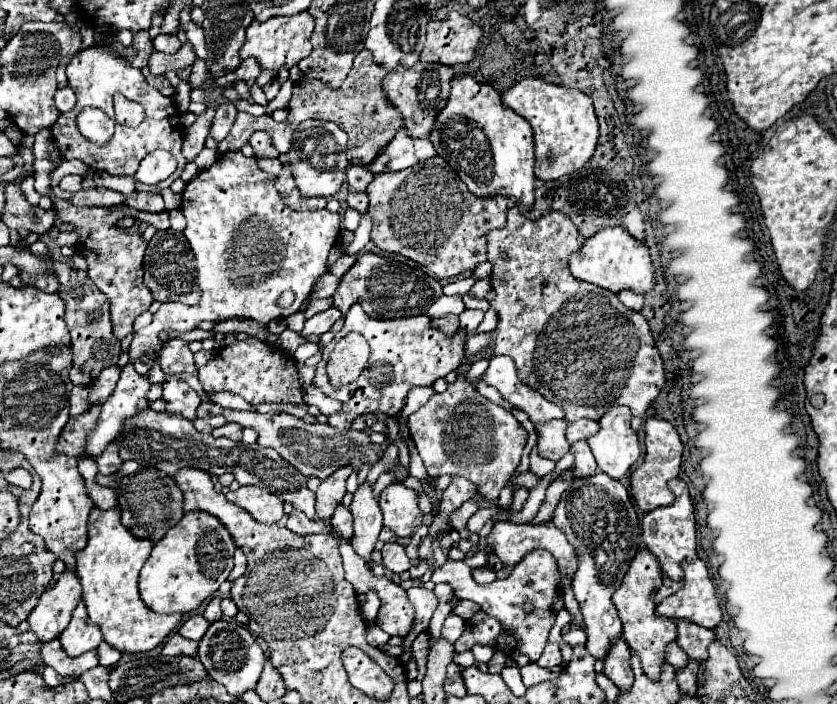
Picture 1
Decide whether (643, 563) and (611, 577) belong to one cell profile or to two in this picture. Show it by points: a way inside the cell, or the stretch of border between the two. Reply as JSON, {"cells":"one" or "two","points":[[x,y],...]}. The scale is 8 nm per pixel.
{"cells":"two","points":[[621,638],[623,631],[622,622],[619,620],[612,597],[615,590],[618,590],[622,584],[635,554],[642,547]]}

